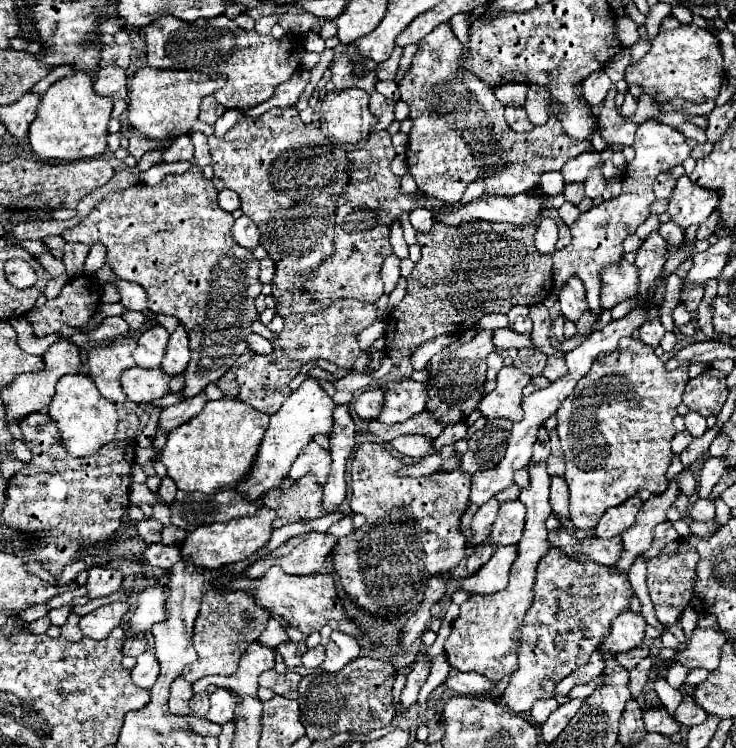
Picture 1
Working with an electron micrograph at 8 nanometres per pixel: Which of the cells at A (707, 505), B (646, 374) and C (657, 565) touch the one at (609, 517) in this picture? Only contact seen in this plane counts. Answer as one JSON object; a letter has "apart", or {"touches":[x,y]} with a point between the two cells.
{"A":"apart","B":{"touches":[613,506]},"C":"apart"}

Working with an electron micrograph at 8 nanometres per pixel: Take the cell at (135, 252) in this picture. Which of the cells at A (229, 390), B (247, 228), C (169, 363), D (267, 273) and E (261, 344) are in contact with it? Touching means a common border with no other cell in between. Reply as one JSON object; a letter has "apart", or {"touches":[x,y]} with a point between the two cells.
{"A":{"touches":[222,374]},"B":{"touches":[236,240]},"C":{"touches":[188,344]},"D":{"touches":[258,273]},"E":{"touches":[246,339]}}

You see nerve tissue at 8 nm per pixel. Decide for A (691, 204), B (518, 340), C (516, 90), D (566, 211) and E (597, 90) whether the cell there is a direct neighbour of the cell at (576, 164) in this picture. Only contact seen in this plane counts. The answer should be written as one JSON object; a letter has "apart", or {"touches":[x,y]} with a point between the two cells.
{"A":"apart","B":"apart","C":"apart","D":"apart","E":"apart"}

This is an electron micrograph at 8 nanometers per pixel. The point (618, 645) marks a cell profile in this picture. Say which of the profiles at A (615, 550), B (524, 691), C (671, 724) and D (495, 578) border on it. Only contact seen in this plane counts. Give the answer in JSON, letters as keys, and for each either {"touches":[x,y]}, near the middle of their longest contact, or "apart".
{"A":"apart","B":{"touches":[610,626]},"C":"apart","D":"apart"}

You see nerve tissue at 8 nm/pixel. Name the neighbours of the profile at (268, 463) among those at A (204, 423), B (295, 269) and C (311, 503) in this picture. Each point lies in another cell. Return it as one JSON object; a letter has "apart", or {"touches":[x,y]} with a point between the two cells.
{"A":{"touches":[258,453]},"B":{"touches":[282,404]},"C":{"touches":[269,489]}}

